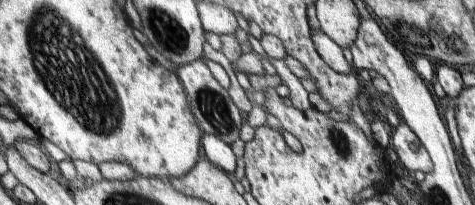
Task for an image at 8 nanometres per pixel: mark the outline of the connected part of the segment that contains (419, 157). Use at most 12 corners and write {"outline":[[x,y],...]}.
{"outline":[[406,122],[390,141],[408,174],[432,171],[430,154]]}

